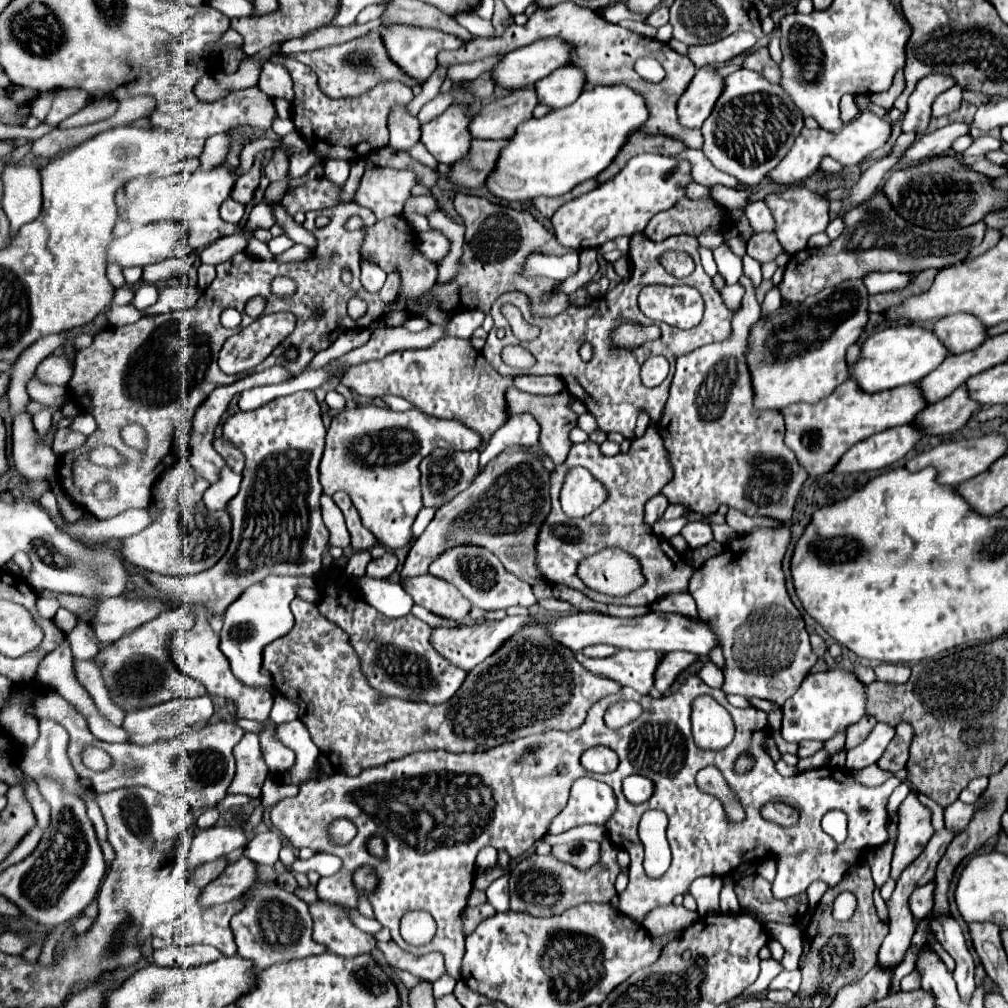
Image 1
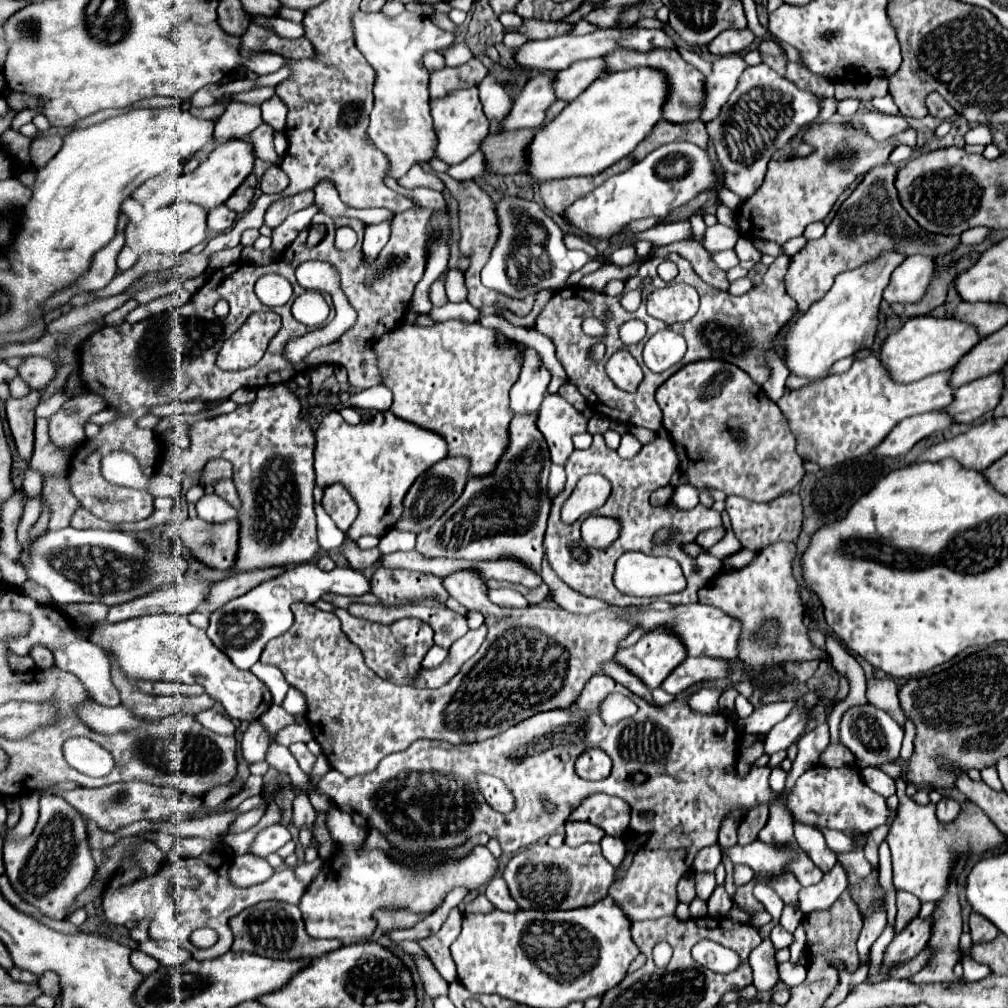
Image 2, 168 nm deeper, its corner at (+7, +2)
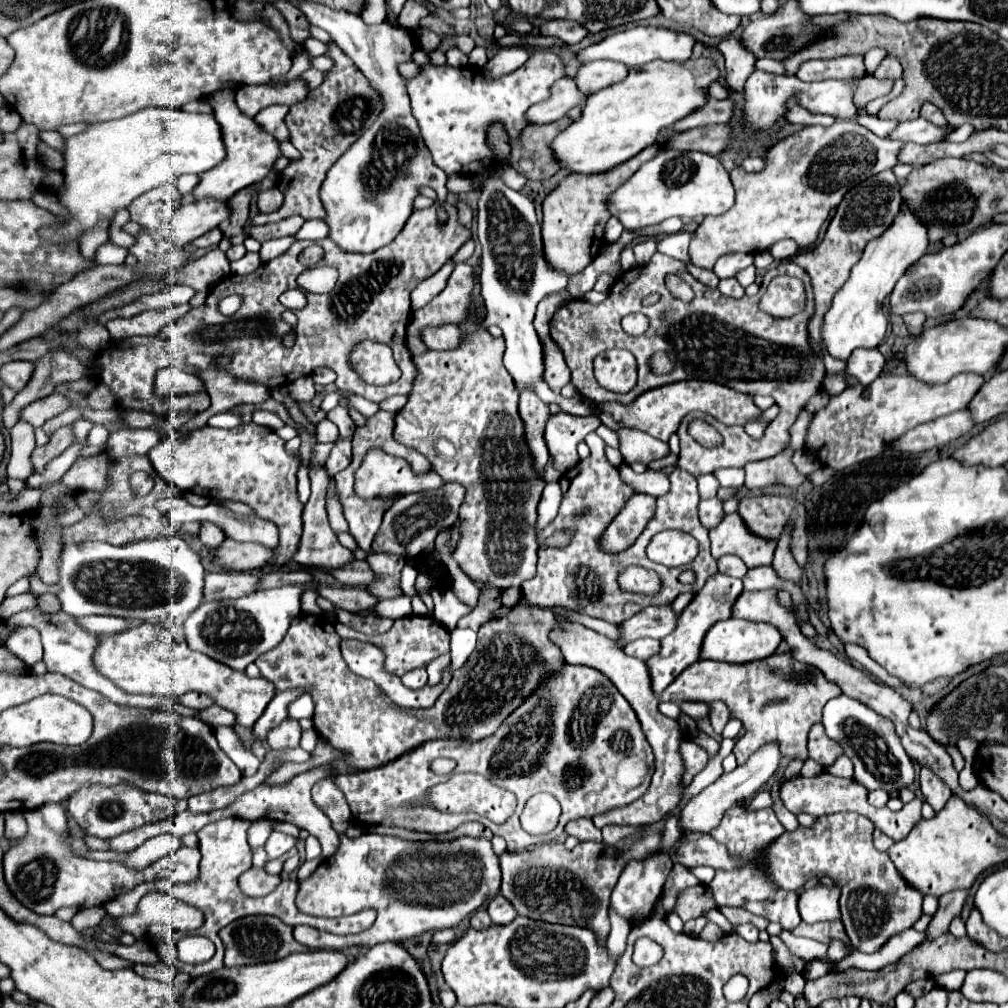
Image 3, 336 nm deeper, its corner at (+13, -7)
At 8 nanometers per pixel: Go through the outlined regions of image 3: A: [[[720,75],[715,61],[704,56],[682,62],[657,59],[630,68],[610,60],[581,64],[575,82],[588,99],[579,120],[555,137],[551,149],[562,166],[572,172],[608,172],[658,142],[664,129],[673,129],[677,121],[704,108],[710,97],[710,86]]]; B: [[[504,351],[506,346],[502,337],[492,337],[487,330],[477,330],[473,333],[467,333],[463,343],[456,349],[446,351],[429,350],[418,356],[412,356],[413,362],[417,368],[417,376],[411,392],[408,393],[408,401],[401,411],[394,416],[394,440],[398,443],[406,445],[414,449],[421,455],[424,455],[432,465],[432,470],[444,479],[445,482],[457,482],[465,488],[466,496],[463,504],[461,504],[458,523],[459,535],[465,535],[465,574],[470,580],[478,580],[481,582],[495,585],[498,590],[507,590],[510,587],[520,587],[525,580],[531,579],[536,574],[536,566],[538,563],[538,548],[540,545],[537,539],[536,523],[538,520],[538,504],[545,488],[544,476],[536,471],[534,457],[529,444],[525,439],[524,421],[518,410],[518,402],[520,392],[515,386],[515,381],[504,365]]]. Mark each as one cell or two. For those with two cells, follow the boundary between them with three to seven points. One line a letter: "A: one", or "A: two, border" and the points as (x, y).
A: two, border (630, 68), (623, 80), (609, 84), (587, 95)
B: one

